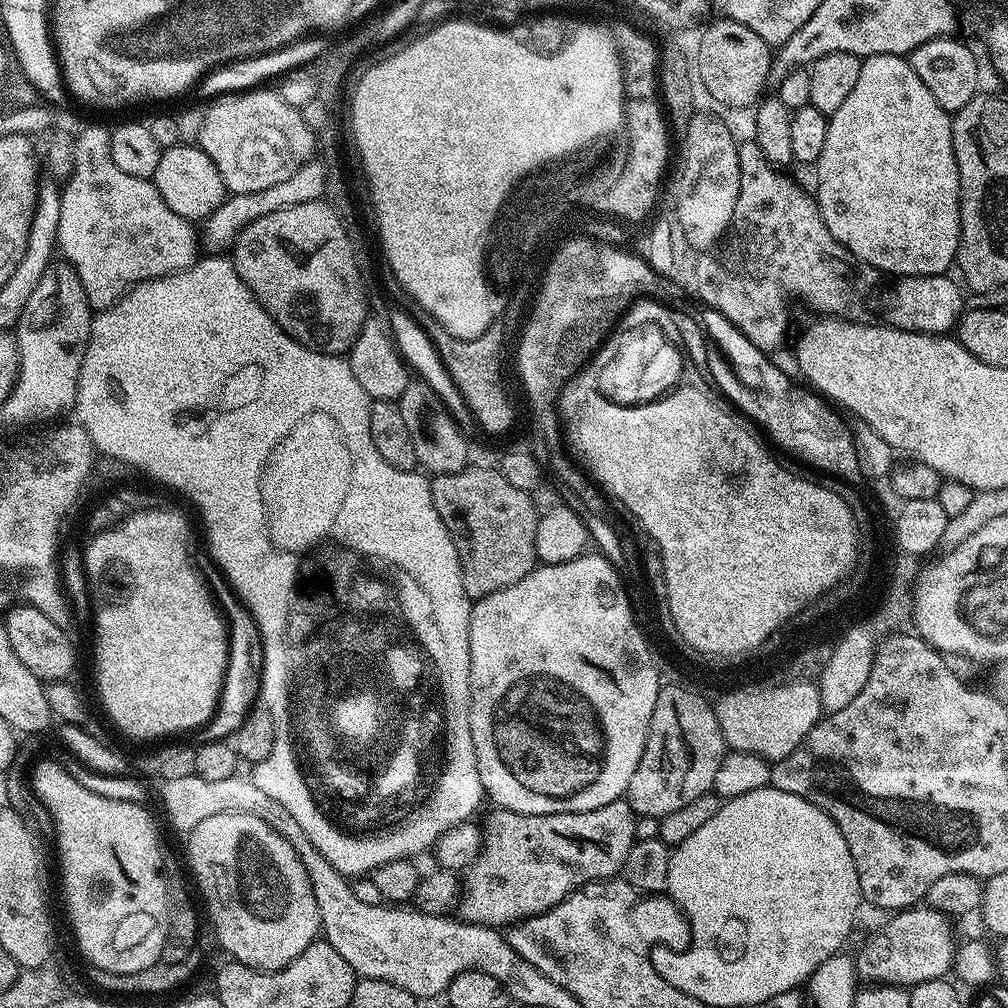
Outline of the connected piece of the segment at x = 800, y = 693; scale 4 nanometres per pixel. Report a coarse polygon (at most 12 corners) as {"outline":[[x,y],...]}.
{"outline":[[812,682],[736,688],[714,707],[731,751],[786,758],[822,718]]}

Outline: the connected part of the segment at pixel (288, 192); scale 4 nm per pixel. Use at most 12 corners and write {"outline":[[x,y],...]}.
{"outline":[[313,158],[267,190],[229,195],[203,221],[203,247],[223,253],[250,222],[321,199]]}

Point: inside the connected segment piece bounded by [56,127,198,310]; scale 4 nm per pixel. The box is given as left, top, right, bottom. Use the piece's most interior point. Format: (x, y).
(115, 231)

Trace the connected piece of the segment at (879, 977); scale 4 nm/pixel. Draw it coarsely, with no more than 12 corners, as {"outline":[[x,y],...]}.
{"outline":[[897,911],[854,956],[868,986],[952,970],[949,917]]}

